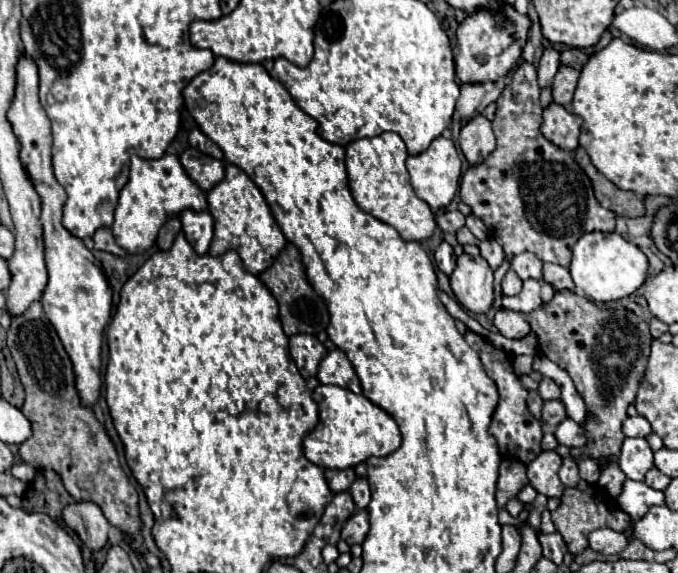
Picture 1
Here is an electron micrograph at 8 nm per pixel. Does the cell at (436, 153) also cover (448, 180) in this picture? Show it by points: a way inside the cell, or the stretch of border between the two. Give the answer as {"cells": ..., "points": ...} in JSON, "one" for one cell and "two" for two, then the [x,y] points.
{"cells":"one","points":[[447,167]]}

